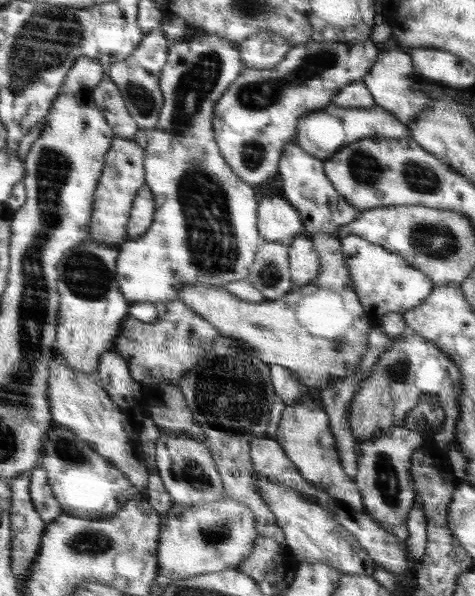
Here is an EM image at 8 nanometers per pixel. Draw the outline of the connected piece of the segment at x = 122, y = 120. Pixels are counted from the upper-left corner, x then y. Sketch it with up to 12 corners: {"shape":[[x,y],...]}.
{"shape":[[105,75],[93,90],[115,136],[135,139],[139,125],[123,92]]}

